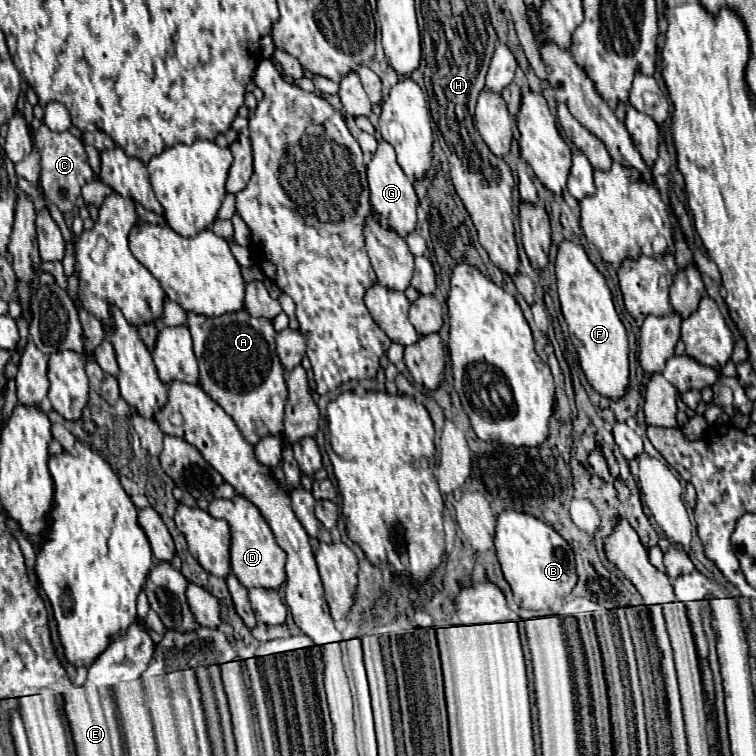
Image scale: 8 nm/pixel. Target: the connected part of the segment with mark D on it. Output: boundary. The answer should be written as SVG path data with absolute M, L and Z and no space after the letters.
M235 495L233 499L215 499L209 503L209 515L225 519L231 527L231 571L247 587L279 589L285 581L285 551L277 545L275 535L259 509L245 497Z

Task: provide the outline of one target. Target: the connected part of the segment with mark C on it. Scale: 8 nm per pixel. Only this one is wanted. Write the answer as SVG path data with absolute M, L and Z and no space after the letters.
M41 125L41 129L35 133L35 141L37 141L39 153L41 153L41 187L43 187L43 193L49 201L53 201L59 207L61 213L69 213L75 207L75 199L79 197L79 189L81 189L85 177L87 177L87 181L91 181L91 177L97 177L87 163L83 143L81 143L81 139L73 137L69 131L57 133L45 125Z

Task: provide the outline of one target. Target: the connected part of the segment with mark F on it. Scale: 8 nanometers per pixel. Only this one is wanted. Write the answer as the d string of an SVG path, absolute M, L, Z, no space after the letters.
M567 239L559 245L555 271L557 271L557 291L561 301L561 313L571 331L571 341L577 353L581 353L579 363L581 363L581 369L585 371L587 381L593 385L595 391L599 391L605 397L617 399L619 395L625 395L625 389L629 385L627 331L615 311L613 297L603 275L589 261L583 247Z

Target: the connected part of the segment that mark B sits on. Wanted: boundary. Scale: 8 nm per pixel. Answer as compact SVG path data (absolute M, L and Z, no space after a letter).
M503 511L497 519L495 551L503 575L511 585L513 599L523 609L551 609L555 599L567 597L577 583L575 557L569 543L553 527L545 525L533 515Z

